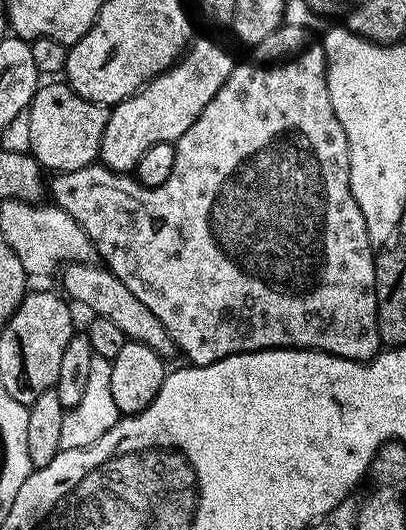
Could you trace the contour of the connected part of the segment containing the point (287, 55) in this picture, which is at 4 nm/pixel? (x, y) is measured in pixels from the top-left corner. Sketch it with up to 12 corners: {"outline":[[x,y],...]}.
{"outline":[[324,43],[50,182],[193,366],[382,349]]}

